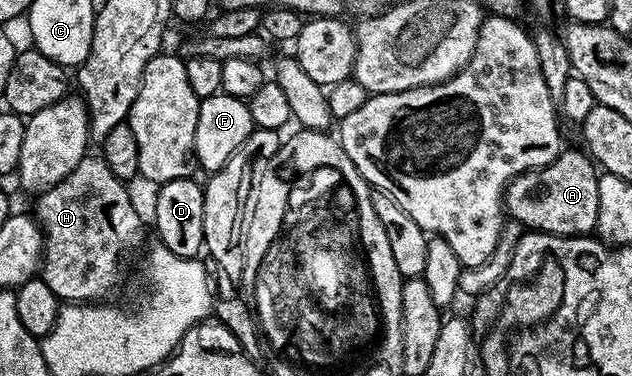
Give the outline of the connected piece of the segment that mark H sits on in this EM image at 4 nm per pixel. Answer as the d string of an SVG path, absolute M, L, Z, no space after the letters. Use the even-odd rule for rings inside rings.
M87 155L82 158L80 163L76 163L76 167L64 179L60 179L60 183L56 183L51 189L45 189L43 193L37 194L38 213L36 212L36 220L42 229L42 239L44 242L44 252L40 262L40 279L44 283L48 283L48 287L52 287L52 291L56 294L59 302L62 303L102 303L114 293L114 288L122 281L122 257L129 255L133 249L138 249L142 245L142 217L138 214L138 209L134 206L134 201L130 198L127 182L121 181L116 175L112 175L112 167L108 167L108 163L102 160L98 155Z

